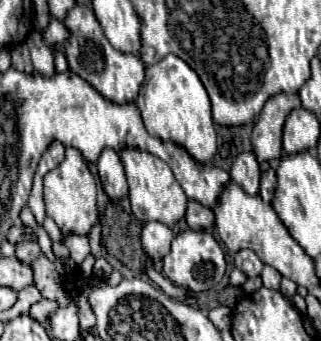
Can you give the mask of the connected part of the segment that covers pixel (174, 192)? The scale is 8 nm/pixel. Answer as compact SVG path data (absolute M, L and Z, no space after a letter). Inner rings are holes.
M123 149L121 161L129 183L129 199L131 199L133 215L139 221L161 221L173 229L185 217L189 199L185 197L185 191L181 189L169 165L165 165L165 161L161 161L159 157L137 149Z

